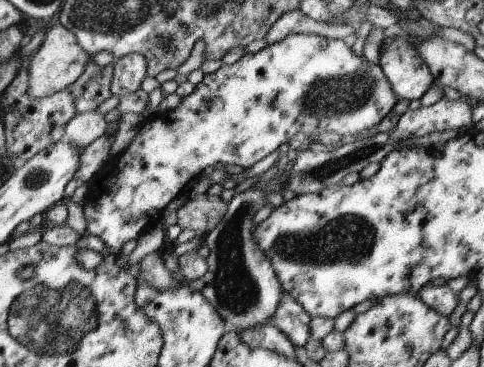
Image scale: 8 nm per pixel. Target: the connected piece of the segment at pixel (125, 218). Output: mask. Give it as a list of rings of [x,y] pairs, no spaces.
[[[291,34],[277,43],[266,44],[257,53],[244,54],[232,65],[222,64],[214,73],[203,75],[192,93],[181,99],[179,107],[144,119],[126,150],[108,158],[98,174],[84,181],[87,185],[81,206],[86,223],[84,232],[98,237],[105,250],[98,253],[81,249],[76,253],[76,262],[90,271],[103,261],[104,253],[116,257],[124,243],[159,223],[161,212],[169,201],[180,196],[207,168],[217,163],[250,168],[280,144],[291,142],[297,132],[355,135],[377,125],[396,102],[379,65],[367,62],[362,56],[356,57],[340,39]]]

